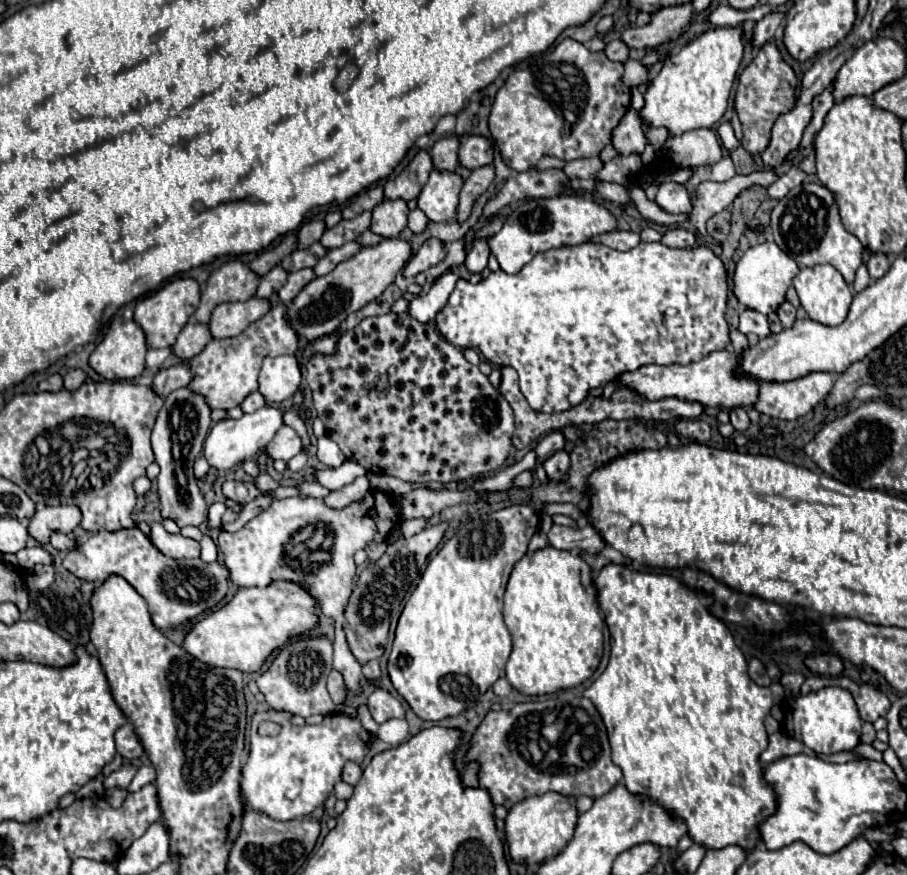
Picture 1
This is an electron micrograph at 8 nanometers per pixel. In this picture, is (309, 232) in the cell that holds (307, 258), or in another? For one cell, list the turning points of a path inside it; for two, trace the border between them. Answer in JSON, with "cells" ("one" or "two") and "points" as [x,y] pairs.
{"cells":"two","points":[[298,249],[304,250],[305,248],[309,248],[311,244],[314,244],[315,242],[319,241]]}

